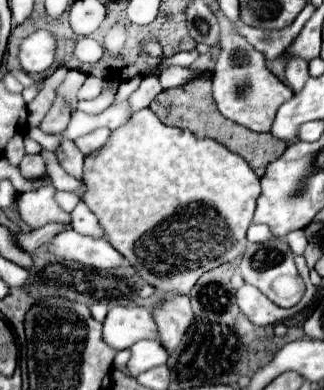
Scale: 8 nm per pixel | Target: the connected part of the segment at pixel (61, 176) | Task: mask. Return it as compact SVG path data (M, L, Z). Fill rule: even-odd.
M41 150L41 156L45 158L45 164L47 164L47 174L53 178L53 186L57 188L57 190L67 190L67 192L75 192L75 194L79 194L79 198L83 200L83 196L85 196L85 186L81 188L81 192L79 192L79 182L73 178L73 176L69 176L61 166L59 166L59 162L57 162L57 156L53 154L53 152L47 152L47 150Z

